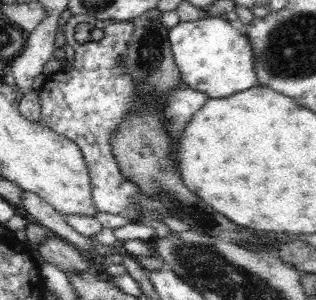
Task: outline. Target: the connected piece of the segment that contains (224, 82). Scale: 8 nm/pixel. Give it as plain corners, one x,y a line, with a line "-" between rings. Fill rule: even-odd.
219,16
179,21
168,31
173,59
181,80
190,89
212,99
230,97
258,85
254,54
242,28

